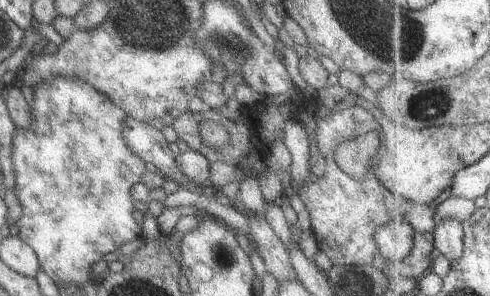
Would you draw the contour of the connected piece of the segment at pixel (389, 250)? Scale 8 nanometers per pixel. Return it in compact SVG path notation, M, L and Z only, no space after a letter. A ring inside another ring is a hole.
M393 221L377 227L374 241L387 260L403 260L413 248L414 228L403 221Z

